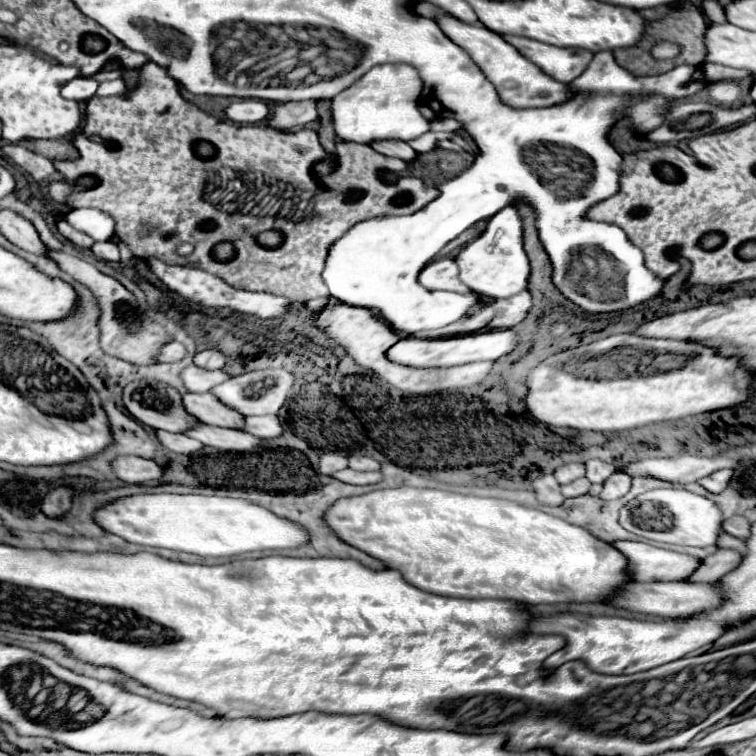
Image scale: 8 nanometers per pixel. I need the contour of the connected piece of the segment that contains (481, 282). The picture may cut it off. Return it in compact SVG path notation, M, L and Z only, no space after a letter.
M505 206L495 214L489 222L485 232L481 232L475 240L471 240L455 258L459 266L461 282L467 284L473 292L483 294L487 298L507 298L519 294L527 288L529 280L529 260L523 250L523 236L521 236L521 218L515 206Z

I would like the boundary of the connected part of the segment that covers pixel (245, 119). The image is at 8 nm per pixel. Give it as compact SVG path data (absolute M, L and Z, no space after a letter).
M237 100L225 112L237 124L257 124L269 116L269 108L261 100Z

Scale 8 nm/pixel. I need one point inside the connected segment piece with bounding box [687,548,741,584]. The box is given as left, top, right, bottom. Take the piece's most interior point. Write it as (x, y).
(719, 562)

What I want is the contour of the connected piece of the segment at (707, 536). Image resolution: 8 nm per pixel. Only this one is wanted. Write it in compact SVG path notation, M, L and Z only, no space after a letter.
M661 488L645 492L619 510L619 524L625 530L653 542L675 546L715 546L721 522L721 510L711 500L681 488Z

